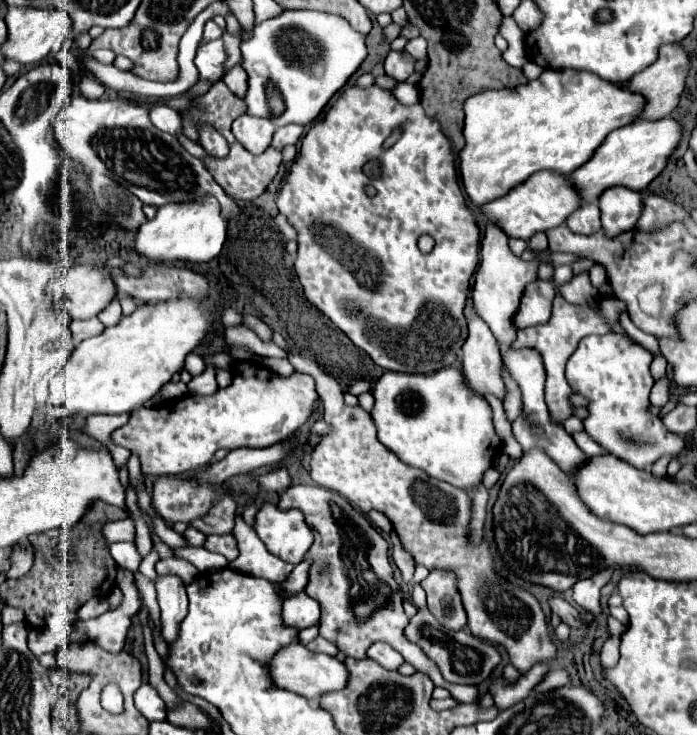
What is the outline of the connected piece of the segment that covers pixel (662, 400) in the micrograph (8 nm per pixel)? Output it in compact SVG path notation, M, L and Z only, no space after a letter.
M664 378L654 384L654 388L650 392L650 404L656 408L662 408L668 402L668 398L670 398L670 382L668 382L668 378Z

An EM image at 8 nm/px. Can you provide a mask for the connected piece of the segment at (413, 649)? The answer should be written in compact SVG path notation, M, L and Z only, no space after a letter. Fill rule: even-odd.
M312 484L290 486L284 490L278 508L300 510L314 534L314 544L308 550L312 568L306 594L318 600L322 606L322 618L318 624L320 636L334 642L344 654L356 660L366 658L366 650L374 642L386 642L396 648L416 670L424 672L434 682L434 686L446 688L458 702L478 700L476 686L446 682L430 658L426 658L426 654L422 654L416 644L406 640L404 626L408 624L408 616L402 608L402 590L398 590L392 566L388 562L388 542L376 532L376 528L372 528L370 520L358 508L354 508L338 492L330 492Z

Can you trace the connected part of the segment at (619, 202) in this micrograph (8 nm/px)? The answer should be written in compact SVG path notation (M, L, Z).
M614 186L604 190L600 196L602 228L608 236L618 236L622 232L634 230L642 210L644 196L626 186Z

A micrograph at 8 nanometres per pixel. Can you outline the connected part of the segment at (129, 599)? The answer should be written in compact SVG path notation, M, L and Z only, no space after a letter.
M118 568L116 584L120 584L124 592L124 600L116 610L110 610L94 620L88 622L76 622L76 628L82 628L92 642L102 646L110 652L120 652L124 648L124 640L128 634L128 628L132 624L132 618L142 610L144 602L142 596L134 584L132 572Z

